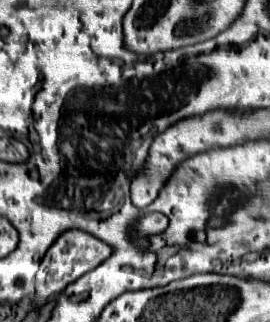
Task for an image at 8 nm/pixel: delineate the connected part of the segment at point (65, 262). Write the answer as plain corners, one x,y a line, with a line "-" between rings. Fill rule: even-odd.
84,231
62,233
58,237
58,241
44,255
40,269
36,273
36,301
34,301
34,305
44,305
50,297
60,293
68,283
72,283
78,277
82,277
84,273
92,271
94,267
98,267
110,255
112,255
112,247
108,243
92,237
90,233
84,233

